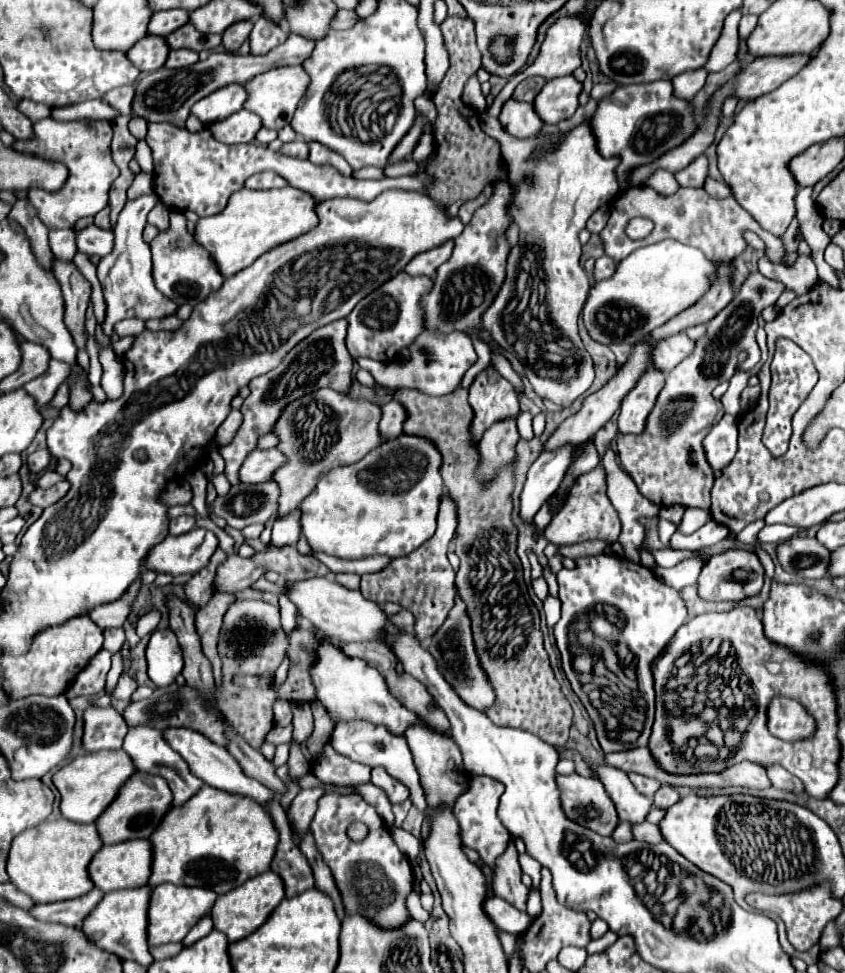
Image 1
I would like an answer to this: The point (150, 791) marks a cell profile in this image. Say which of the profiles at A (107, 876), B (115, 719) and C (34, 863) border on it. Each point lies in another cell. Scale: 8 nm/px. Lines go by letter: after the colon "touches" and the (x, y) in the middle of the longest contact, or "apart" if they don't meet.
A: touches (125, 841)
B: apart
C: touches (97, 833)

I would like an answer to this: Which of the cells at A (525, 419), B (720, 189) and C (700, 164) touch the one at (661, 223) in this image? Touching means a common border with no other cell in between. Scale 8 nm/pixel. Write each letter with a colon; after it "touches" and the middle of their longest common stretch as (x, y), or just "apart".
A: apart
B: touches (715, 197)
C: touches (691, 187)

